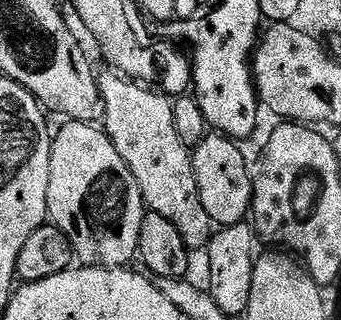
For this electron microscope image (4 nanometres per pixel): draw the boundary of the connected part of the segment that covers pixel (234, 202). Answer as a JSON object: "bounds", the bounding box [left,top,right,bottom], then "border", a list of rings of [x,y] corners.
{"bounds":[192,133,253,228],"border":[[[208,133],[192,151],[192,168],[202,197],[202,209],[210,213],[217,228],[243,223],[252,209],[253,172],[248,171],[248,163],[240,152],[241,144],[227,135]]]}

